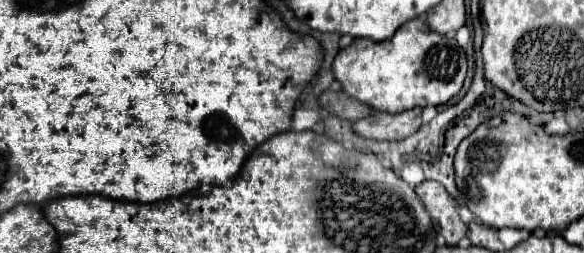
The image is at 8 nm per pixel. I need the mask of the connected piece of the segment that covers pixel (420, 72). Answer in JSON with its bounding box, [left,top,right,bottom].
[331,18,467,114]

